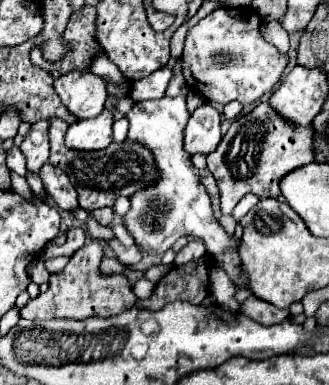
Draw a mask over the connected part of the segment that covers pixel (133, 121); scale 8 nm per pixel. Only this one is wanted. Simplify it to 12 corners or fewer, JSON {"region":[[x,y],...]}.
{"region":[[184,96],[136,102],[126,140],[150,148],[158,184],[130,198],[136,244],[180,236],[214,256],[242,240],[214,218],[184,150]]}

